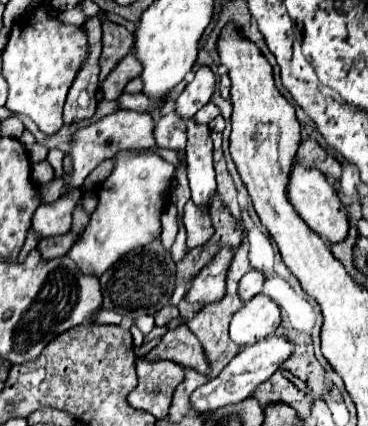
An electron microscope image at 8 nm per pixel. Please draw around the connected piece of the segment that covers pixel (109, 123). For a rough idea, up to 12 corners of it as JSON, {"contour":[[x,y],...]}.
{"contour":[[116,111],[78,129],[64,191],[124,149],[150,149],[154,119]]}

